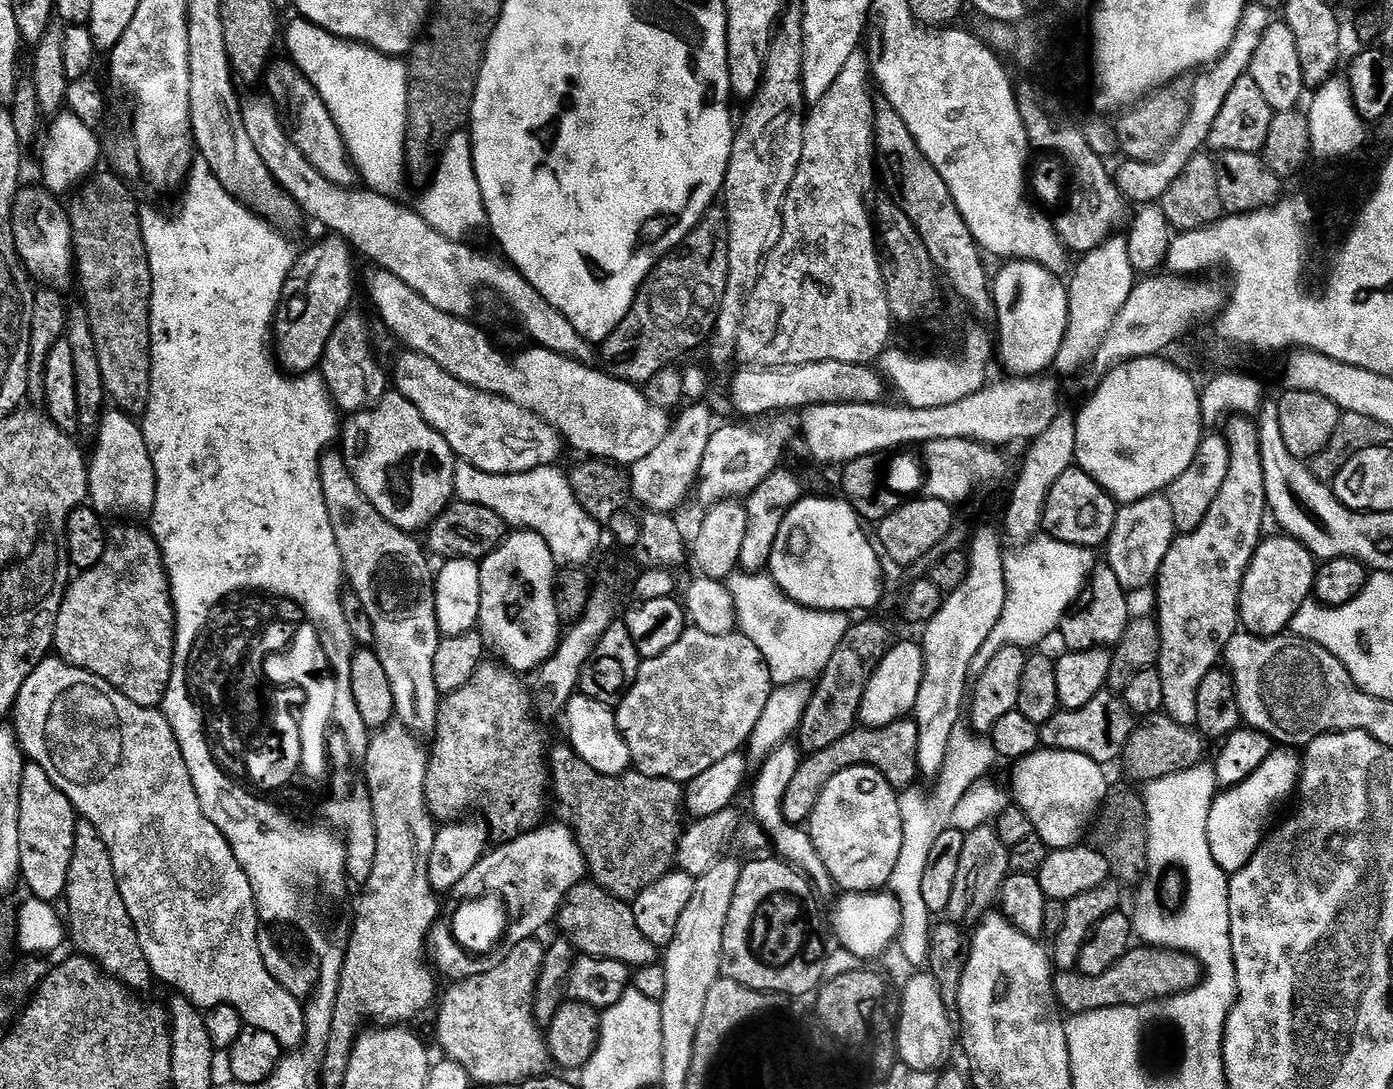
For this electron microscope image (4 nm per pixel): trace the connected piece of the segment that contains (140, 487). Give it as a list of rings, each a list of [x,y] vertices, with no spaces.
[[[112,410],[99,421],[94,437],[96,453],[86,468],[86,496],[92,499],[91,511],[101,517],[144,516],[151,513],[156,497],[156,475],[152,470],[152,459],[144,444],[142,428],[131,420],[131,415]]]

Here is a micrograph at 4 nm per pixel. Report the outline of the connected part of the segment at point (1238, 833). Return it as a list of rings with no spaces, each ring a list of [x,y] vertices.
[[[1280,748],[1277,752],[1269,751],[1257,768],[1246,779],[1232,787],[1225,787],[1221,796],[1208,808],[1208,817],[1202,826],[1202,836],[1212,836],[1212,848],[1224,848],[1228,856],[1236,856],[1236,852],[1244,852],[1244,860],[1250,862],[1269,827],[1268,819],[1279,800],[1287,798],[1298,788],[1298,773],[1302,768],[1302,760],[1288,748]]]

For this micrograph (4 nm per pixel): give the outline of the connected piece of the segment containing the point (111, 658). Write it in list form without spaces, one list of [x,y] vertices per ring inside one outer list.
[[[116,528],[113,532],[111,529],[100,561],[92,568],[83,569],[77,576],[80,577],[69,586],[54,616],[55,655],[89,677],[104,672],[105,682],[116,683],[117,690],[130,703],[140,708],[159,709],[174,669],[174,609],[164,556],[156,539],[151,531],[145,529],[144,532],[140,528]]]

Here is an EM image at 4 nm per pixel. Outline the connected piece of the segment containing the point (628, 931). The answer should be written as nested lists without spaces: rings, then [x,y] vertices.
[[[595,882],[580,883],[570,890],[558,911],[558,924],[577,953],[627,964],[633,970],[657,963],[658,948],[638,930],[632,909]]]

